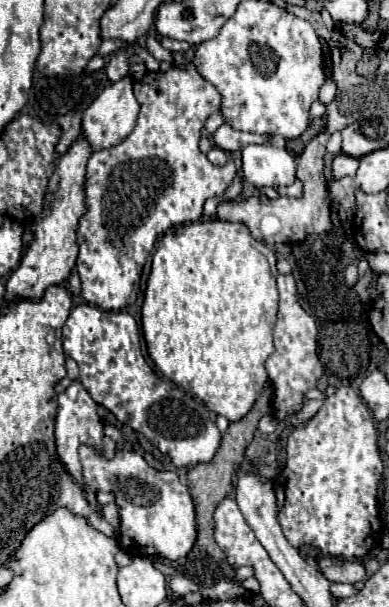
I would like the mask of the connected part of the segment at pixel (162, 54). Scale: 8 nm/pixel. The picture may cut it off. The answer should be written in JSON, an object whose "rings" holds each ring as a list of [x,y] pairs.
{"rings":[[[149,37],[149,39],[147,39],[147,49],[149,49],[149,53],[151,53],[157,61],[173,63],[173,53],[171,53],[171,51],[167,51],[167,49],[163,49],[157,37]]]}

